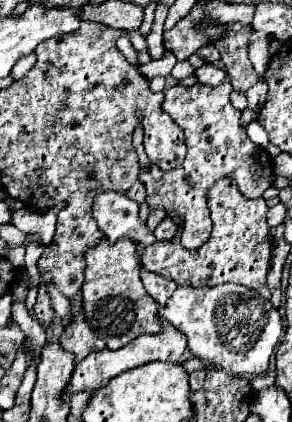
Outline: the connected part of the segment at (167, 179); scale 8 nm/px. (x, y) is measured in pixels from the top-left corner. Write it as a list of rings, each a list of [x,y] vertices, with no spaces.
[[[226,76],[224,82],[218,86],[204,86],[194,84],[190,88],[186,86],[172,86],[166,88],[162,110],[172,116],[172,120],[182,128],[186,136],[188,154],[180,168],[172,172],[164,172],[154,164],[148,164],[148,156],[142,146],[142,124],[136,126],[134,132],[134,148],[140,156],[142,168],[140,168],[140,180],[144,182],[148,190],[148,204],[150,210],[162,206],[168,210],[168,214],[178,214],[184,218],[184,230],[182,230],[182,244],[186,248],[200,248],[212,232],[212,220],[210,210],[206,204],[206,190],[224,176],[232,176],[238,182],[240,192],[246,198],[260,198],[268,186],[274,182],[274,166],[272,158],[260,150],[246,134],[246,130],[240,126],[240,110],[236,110],[230,104],[230,92],[232,84]]]

